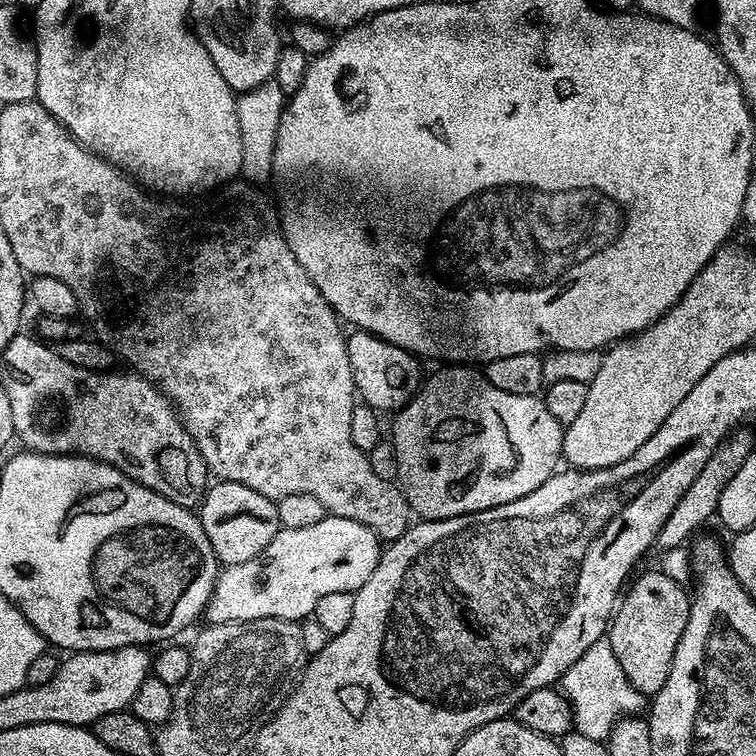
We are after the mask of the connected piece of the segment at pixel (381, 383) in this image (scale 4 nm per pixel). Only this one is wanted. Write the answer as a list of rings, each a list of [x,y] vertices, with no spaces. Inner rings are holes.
[[[352,330],[346,336],[346,354],[350,354],[350,374],[354,378],[357,397],[381,414],[395,413],[404,407],[422,387],[421,361],[369,332]]]

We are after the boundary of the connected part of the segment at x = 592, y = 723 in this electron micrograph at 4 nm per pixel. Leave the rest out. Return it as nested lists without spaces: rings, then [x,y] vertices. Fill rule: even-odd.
[[[607,639],[594,642],[594,646],[590,646],[590,650],[586,650],[586,654],[570,666],[570,670],[560,677],[558,688],[572,707],[575,731],[601,742],[612,735],[619,720],[643,713],[646,708],[646,697],[630,684],[618,664],[618,658],[614,658],[614,650]]]

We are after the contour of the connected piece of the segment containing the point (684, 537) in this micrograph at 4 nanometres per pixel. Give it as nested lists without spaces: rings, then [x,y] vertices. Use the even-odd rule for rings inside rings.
[[[734,431],[720,443],[718,450],[714,450],[710,462],[706,462],[706,466],[702,466],[698,478],[694,478],[694,482],[690,482],[690,490],[686,490],[686,494],[682,494],[682,498],[678,498],[678,506],[674,506],[674,510],[670,510],[670,518],[666,518],[662,530],[658,530],[655,543],[657,549],[672,548],[668,550],[676,550],[679,549],[676,548],[679,544],[686,543],[685,545],[687,545],[701,531],[699,528],[708,519],[716,516],[718,498],[722,498],[722,490],[726,490],[730,478],[734,478],[734,473],[742,467],[742,462],[746,462],[746,458],[754,450],[751,434],[744,431]]]

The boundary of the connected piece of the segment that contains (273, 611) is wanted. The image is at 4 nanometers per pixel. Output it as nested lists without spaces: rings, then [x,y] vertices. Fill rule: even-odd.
[[[325,515],[322,522],[314,526],[306,526],[302,530],[281,528],[274,538],[270,538],[270,546],[262,550],[250,562],[238,562],[225,567],[216,577],[216,585],[212,597],[208,600],[206,620],[214,624],[249,624],[251,620],[295,620],[303,622],[312,615],[314,606],[325,594],[356,593],[370,574],[380,564],[382,542],[362,522],[354,522],[350,518],[338,518]]]

